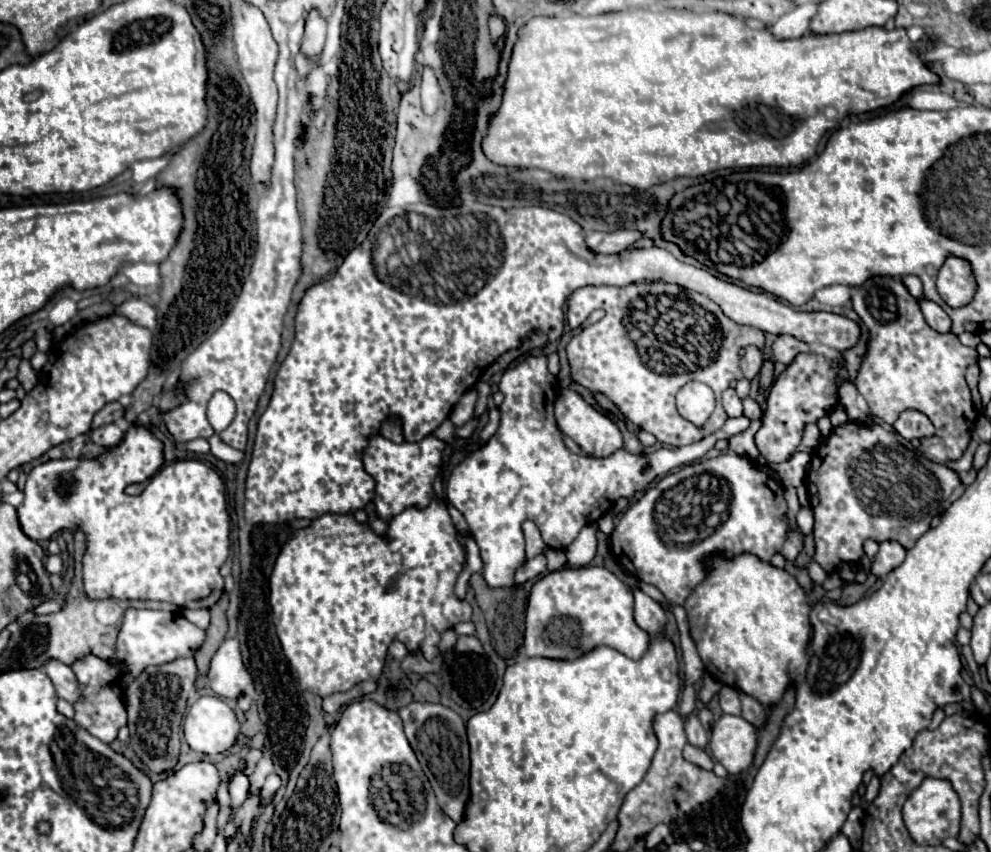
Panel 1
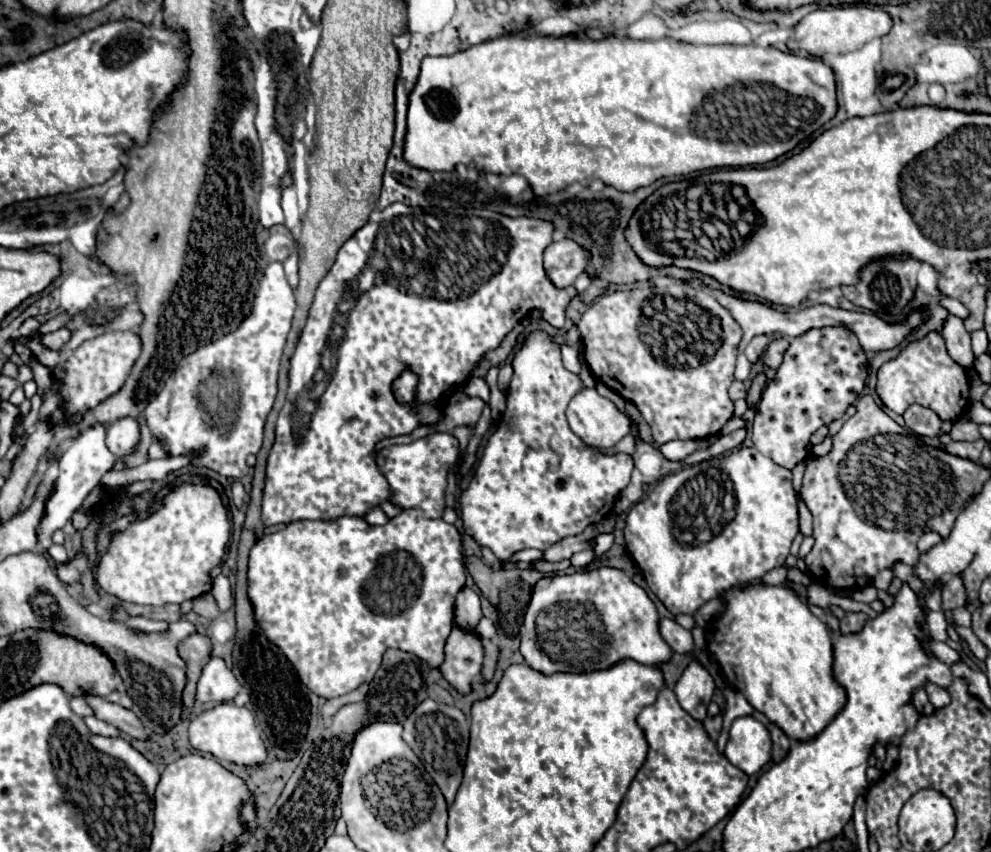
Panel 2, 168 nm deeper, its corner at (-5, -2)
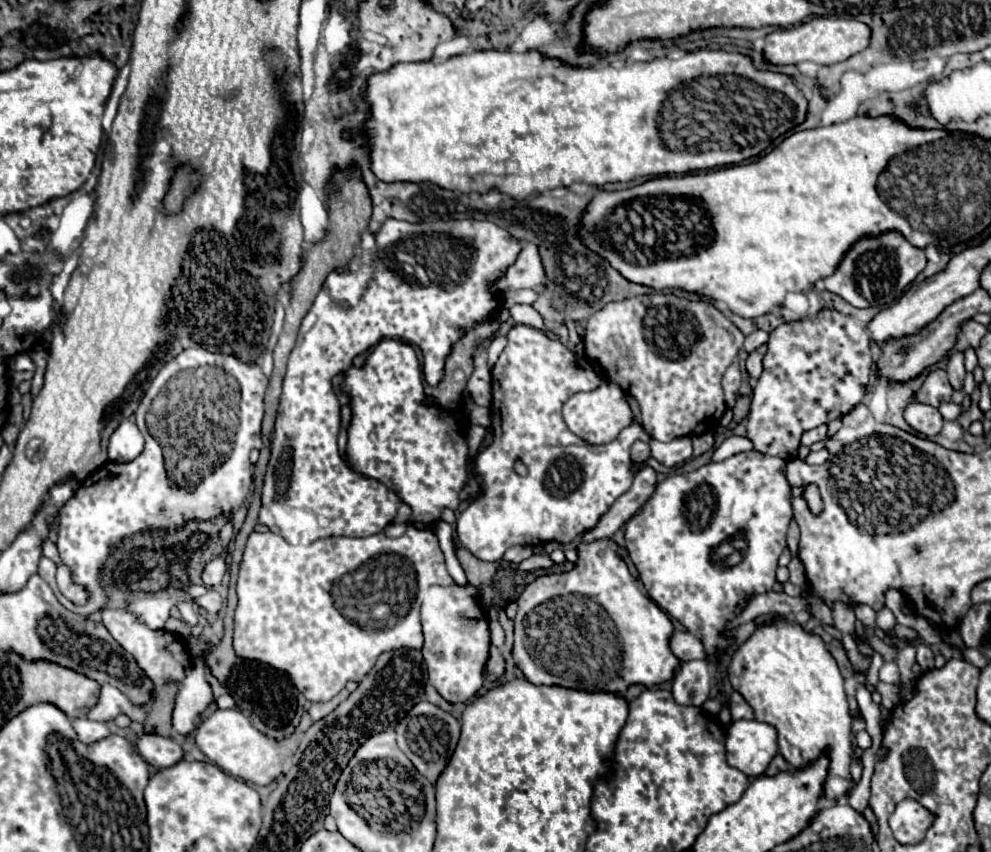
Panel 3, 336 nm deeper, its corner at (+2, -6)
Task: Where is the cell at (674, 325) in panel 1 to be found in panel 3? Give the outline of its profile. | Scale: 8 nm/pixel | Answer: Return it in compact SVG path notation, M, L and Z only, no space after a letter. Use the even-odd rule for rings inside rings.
M651 293L651 295L641 295L641 297L631 297L625 301L617 301L617 303L607 303L601 311L597 311L585 325L585 353L587 357L595 363L595 369L599 369L601 373L605 373L609 379L613 379L625 393L633 395L641 407L641 425L643 429L657 441L673 441L677 437L685 437L685 435L701 435L705 431L711 431L719 425L719 419L725 413L725 401L723 401L723 389L721 389L721 377L725 373L725 369L729 367L729 363L737 357L739 349L743 347L743 339L745 335L723 315L719 313L711 303L705 301L691 301L691 299L683 299L683 297L675 297L671 293Z

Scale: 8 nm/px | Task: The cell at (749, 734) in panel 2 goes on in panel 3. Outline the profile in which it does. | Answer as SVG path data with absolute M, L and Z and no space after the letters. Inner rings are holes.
M735 721L727 733L727 763L749 777L761 777L777 755L777 731L761 721Z

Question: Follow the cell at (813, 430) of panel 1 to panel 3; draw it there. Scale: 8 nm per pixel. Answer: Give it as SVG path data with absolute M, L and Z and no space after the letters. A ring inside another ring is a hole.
M819 425L819 427L815 427L815 429L809 429L809 431L805 431L803 433L803 437L801 437L801 443L803 445L813 445L813 443L817 443L817 441L823 441L827 437L827 425Z

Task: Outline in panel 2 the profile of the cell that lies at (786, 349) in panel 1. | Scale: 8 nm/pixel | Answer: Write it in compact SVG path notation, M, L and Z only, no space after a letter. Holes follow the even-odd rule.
M774 339L770 345L768 345L768 351L764 355L764 363L772 369L778 369L780 363L782 363L782 357L786 353L786 349L790 347L790 341L788 339Z

